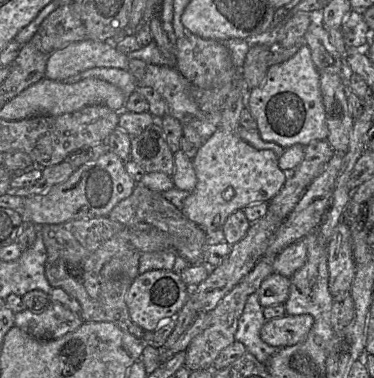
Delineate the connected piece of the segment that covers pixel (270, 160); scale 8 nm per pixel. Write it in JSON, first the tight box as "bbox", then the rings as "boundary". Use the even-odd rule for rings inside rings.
{"bbox":[182,77,289,239],"boundary":[[[242,77],[236,87],[232,87],[222,109],[221,121],[214,134],[204,141],[198,148],[195,157],[192,159],[197,184],[193,191],[184,199],[182,213],[193,223],[202,228],[209,239],[219,237],[227,218],[238,210],[244,210],[247,206],[267,202],[273,199],[285,185],[289,174],[282,171],[278,164],[279,157],[272,150],[258,150],[243,141],[238,135],[240,117],[242,111],[247,107],[247,96],[249,88]],[[227,188],[233,188],[235,195],[231,200],[224,200],[223,192]]]}

